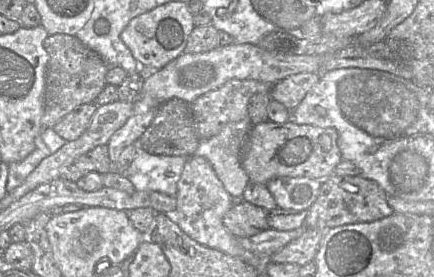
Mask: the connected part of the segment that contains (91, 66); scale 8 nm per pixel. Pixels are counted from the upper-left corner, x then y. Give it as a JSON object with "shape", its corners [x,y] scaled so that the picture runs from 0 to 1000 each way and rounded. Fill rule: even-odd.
{"shape":[[[111,126],[99,166],[111,195],[104,256],[101,386],[94,430],[99,462],[122,462],[145,422],[191,375],[217,372],[244,300],[251,242],[212,177],[175,130]]]}

